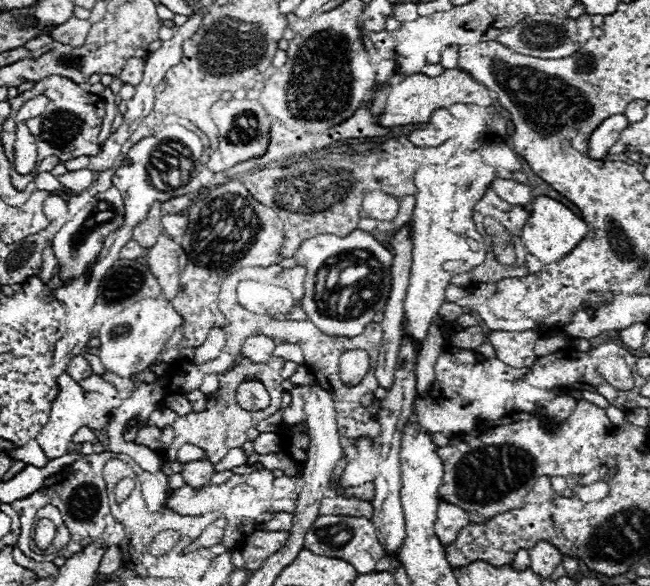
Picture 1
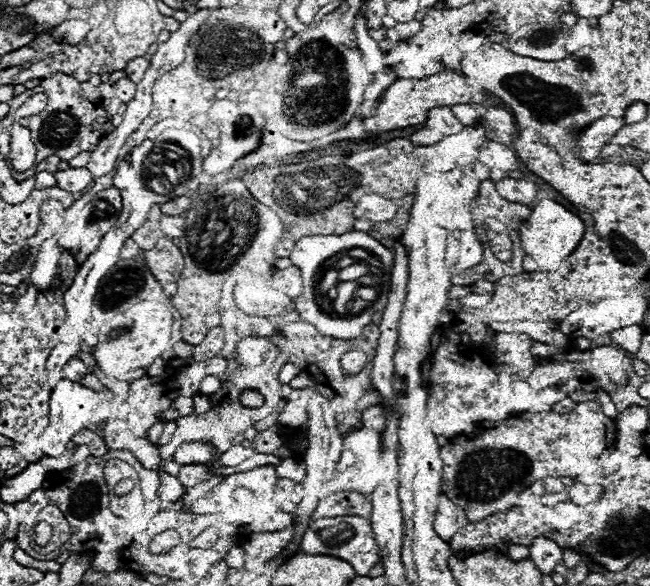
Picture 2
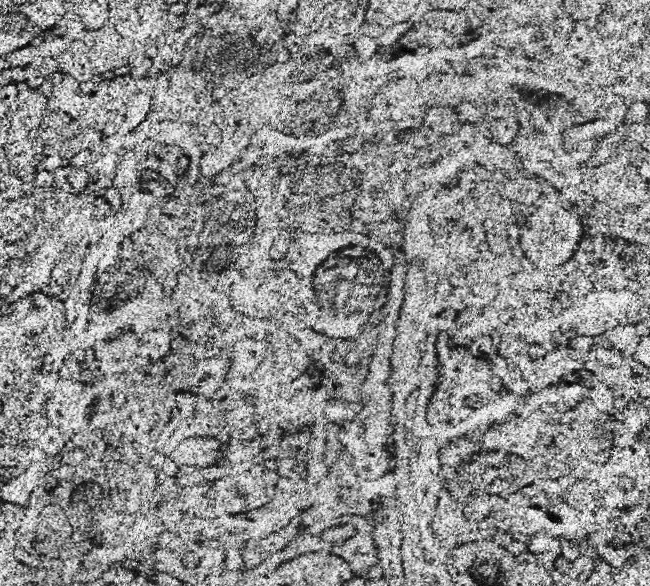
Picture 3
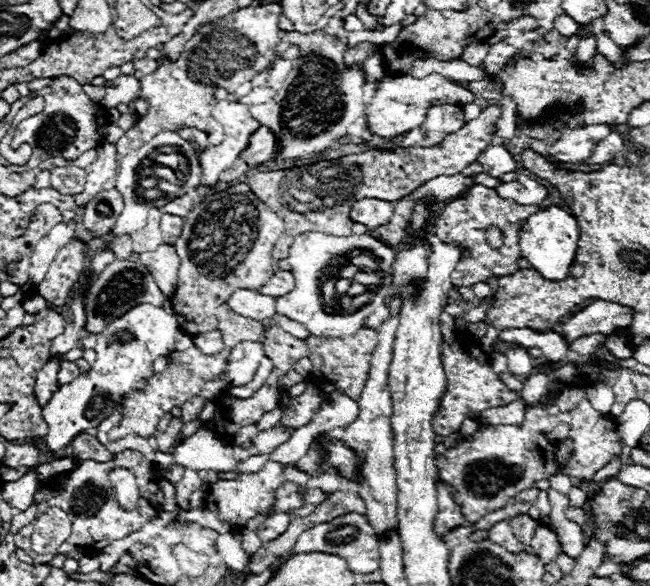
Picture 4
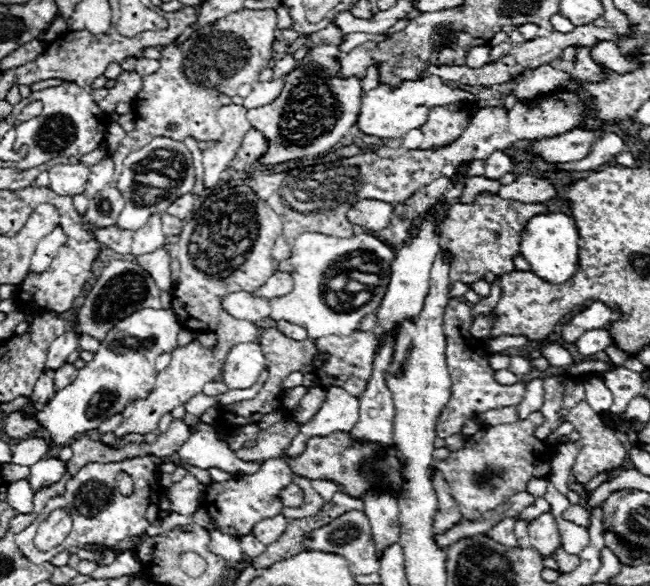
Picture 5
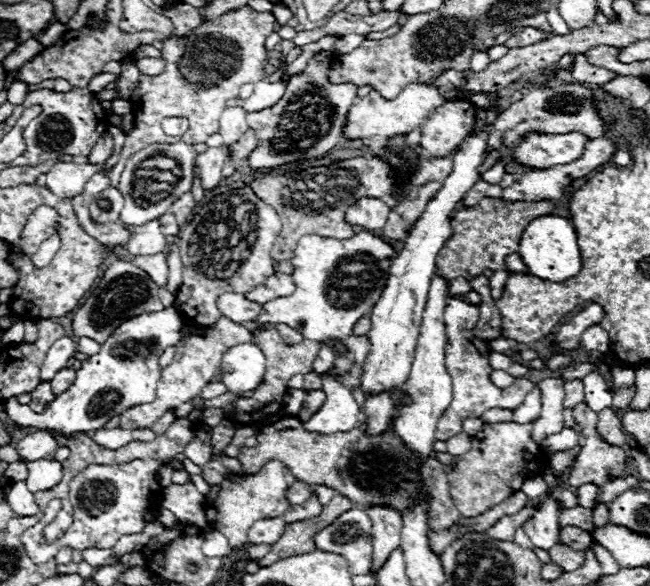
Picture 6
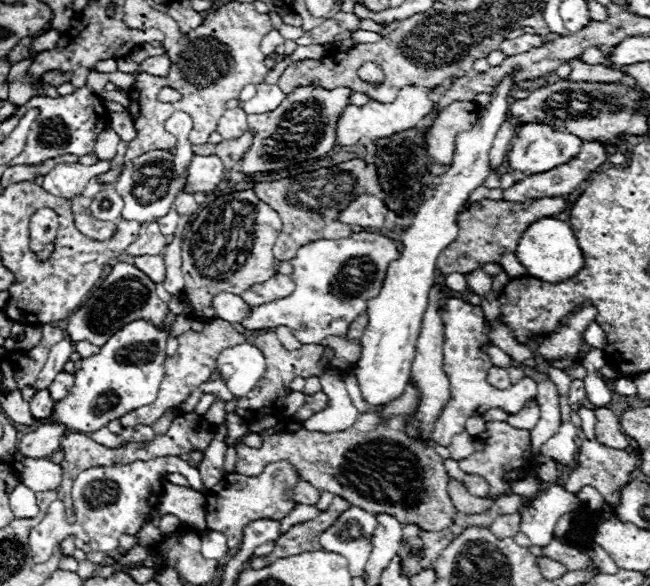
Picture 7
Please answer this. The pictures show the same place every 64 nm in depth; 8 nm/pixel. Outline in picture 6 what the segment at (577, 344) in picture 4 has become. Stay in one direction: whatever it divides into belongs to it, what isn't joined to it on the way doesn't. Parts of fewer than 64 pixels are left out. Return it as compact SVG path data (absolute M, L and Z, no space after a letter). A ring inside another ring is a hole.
M594 324L594 326L590 326L584 334L582 334L582 346L586 348L586 350L596 350L596 352L606 352L608 350L608 346L610 346L610 338L608 338L608 334L598 326L598 324Z

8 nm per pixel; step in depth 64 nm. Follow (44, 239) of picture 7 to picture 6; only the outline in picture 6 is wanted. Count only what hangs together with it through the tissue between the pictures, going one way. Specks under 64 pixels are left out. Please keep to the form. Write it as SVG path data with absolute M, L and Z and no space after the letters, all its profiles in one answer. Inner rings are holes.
M40 206L32 212L24 236L22 236L22 252L32 256L38 252L40 244L48 240L58 230L58 212L50 206Z

